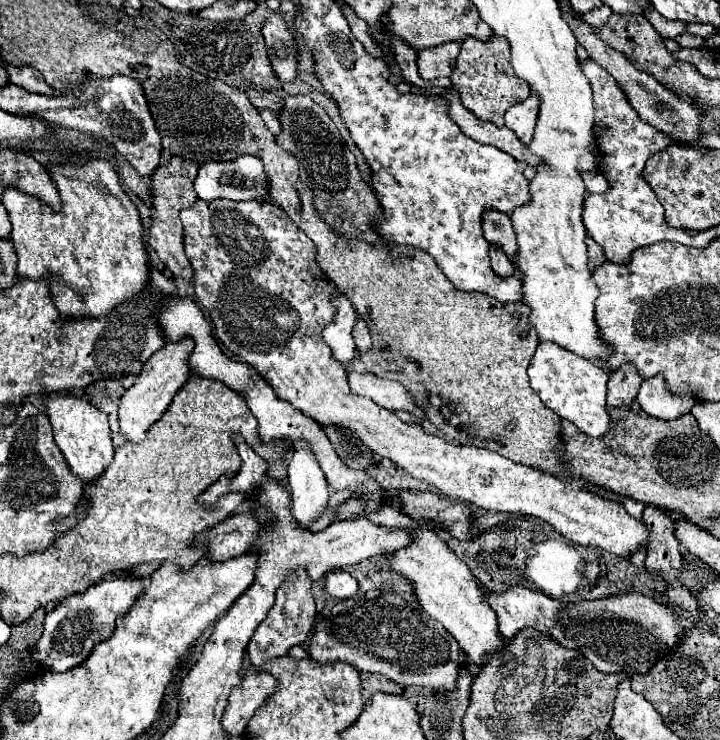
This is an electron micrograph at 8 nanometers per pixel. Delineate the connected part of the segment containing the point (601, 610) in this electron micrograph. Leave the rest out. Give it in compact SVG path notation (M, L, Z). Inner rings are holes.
M516 585L502 593L484 591L484 599L498 615L498 631L502 639L508 641L520 629L534 627L548 633L560 645L580 651L604 673L646 673L680 641L682 631L694 627L688 619L674 617L666 603L642 593L616 593L592 601L562 603L540 591Z

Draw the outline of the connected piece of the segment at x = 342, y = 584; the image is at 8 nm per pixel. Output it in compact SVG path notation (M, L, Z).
M332 571L326 577L326 591L332 597L348 599L358 593L358 581L348 571Z

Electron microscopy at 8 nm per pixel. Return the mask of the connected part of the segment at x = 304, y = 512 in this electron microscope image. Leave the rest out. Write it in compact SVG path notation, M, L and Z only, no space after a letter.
M298 443L298 449L288 465L288 489L292 495L290 511L294 519L310 527L328 505L328 483L316 457L310 453L306 443Z

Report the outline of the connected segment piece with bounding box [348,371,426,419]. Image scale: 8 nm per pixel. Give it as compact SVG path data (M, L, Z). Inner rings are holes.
M348 371L348 385L350 385L352 393L370 397L374 403L378 403L380 407L384 407L388 411L406 409L418 419L426 417L424 411L420 407L416 407L414 401L408 397L406 389L396 381L388 381L388 379L372 375L372 373Z

